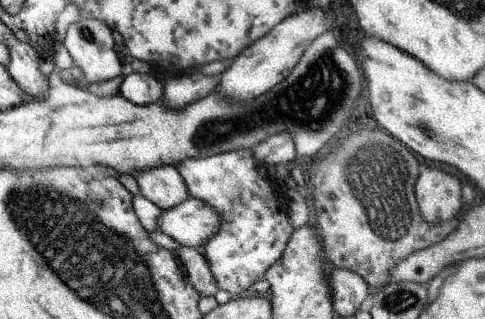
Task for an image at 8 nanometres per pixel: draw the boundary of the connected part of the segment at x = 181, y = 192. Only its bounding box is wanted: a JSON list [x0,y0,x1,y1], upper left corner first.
[133,165,188,211]

